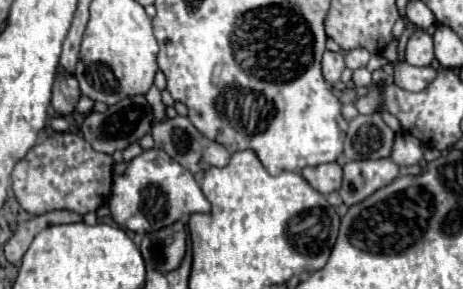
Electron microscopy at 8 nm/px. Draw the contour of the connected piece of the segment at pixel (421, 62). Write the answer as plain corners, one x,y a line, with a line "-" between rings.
417,29
407,43
407,63
425,67
431,61
433,61
433,37
427,31

